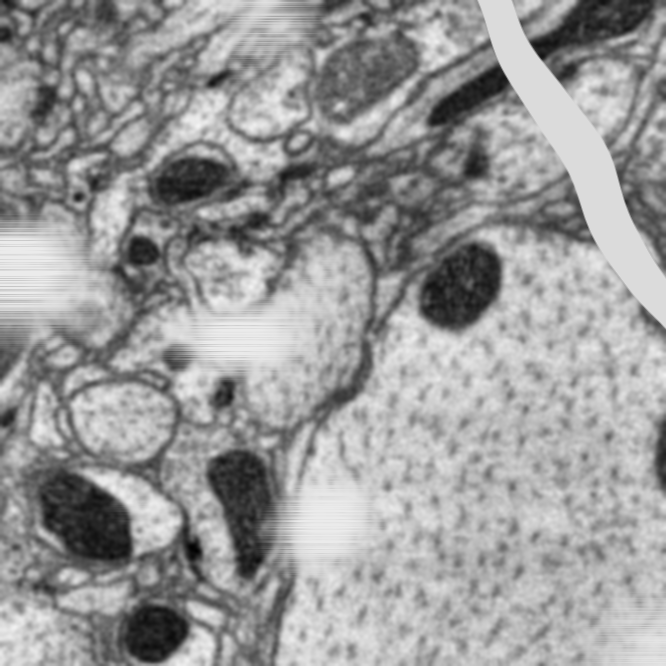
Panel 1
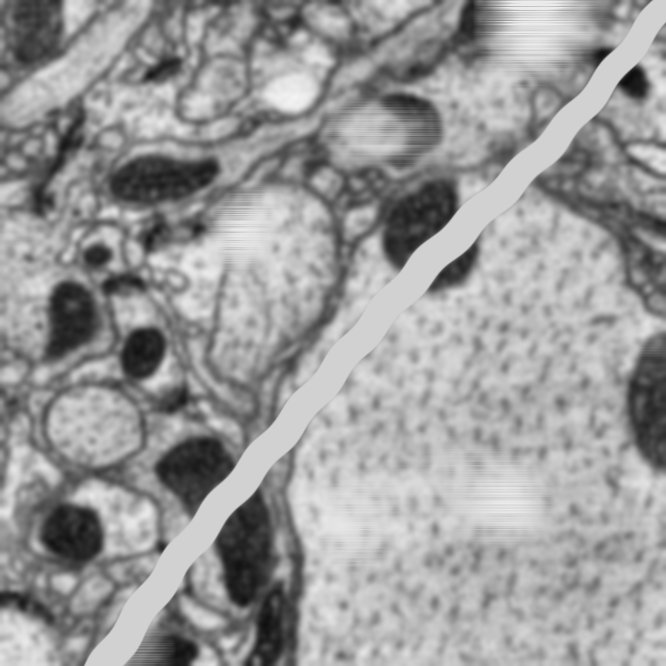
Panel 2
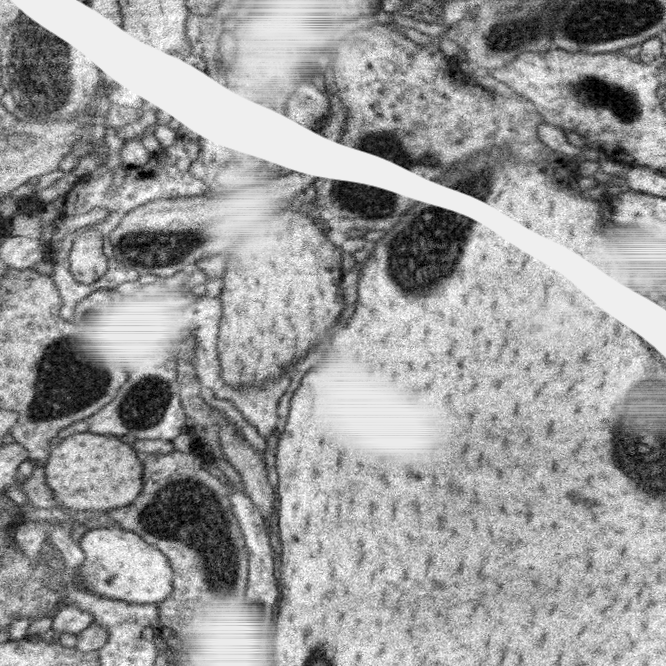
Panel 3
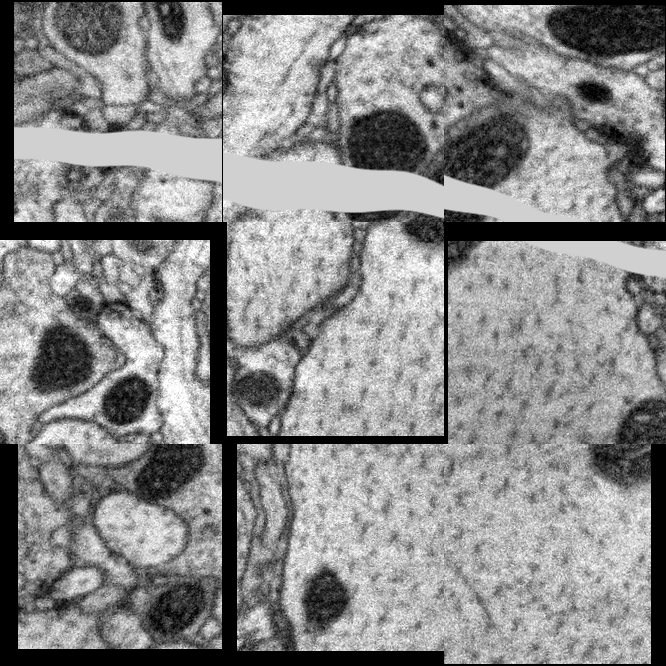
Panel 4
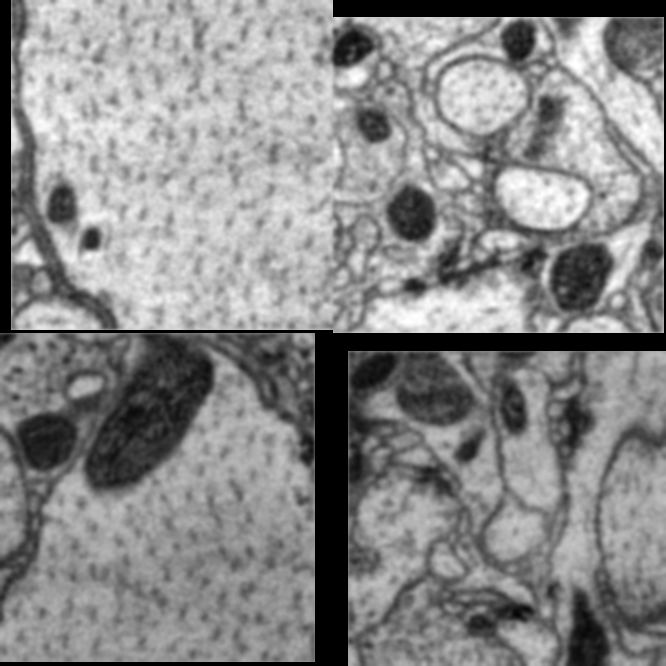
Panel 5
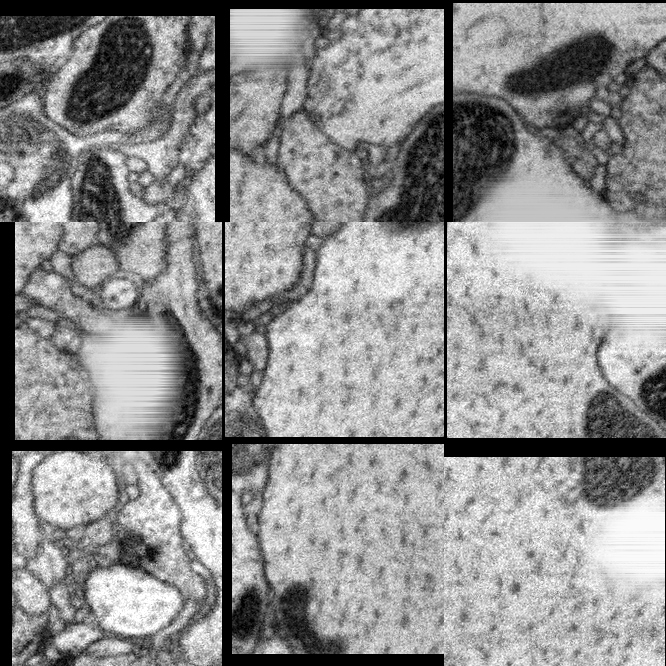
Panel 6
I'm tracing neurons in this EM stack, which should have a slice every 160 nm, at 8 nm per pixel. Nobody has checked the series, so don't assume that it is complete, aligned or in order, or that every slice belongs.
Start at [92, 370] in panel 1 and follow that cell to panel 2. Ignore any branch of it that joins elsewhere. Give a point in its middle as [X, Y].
[38, 402]

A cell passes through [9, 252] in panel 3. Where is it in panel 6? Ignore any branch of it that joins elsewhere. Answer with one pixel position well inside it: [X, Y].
[50, 289]

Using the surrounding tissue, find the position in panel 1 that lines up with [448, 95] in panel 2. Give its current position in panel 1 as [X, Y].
[507, 120]

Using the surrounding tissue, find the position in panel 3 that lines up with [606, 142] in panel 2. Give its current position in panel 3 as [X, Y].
[599, 164]

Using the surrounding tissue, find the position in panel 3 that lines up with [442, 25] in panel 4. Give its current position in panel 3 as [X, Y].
[424, 39]

